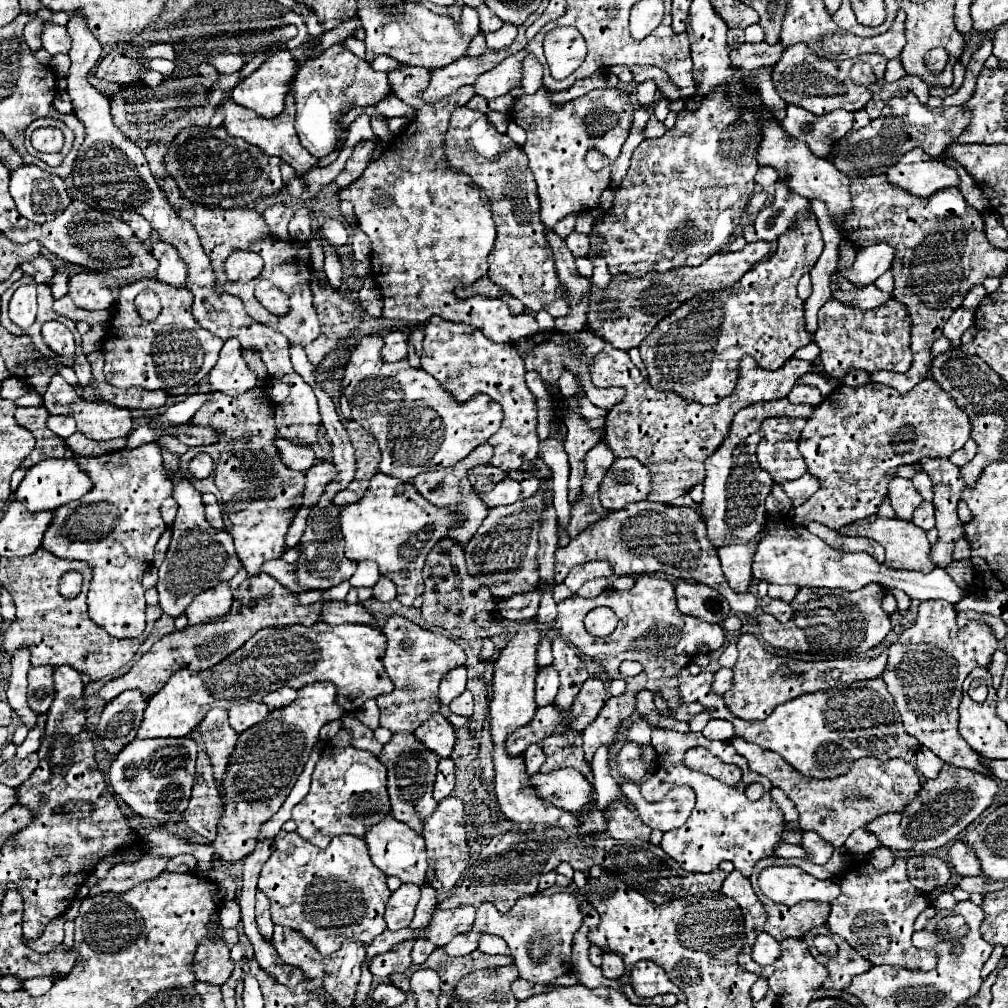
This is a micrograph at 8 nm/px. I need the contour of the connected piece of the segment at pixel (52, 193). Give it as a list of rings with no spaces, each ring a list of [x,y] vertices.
[[[21,166],[19,170],[13,170],[9,192],[17,204],[19,214],[35,224],[45,224],[45,222],[55,220],[55,216],[59,216],[71,202],[65,182],[55,174],[43,172],[39,166]]]

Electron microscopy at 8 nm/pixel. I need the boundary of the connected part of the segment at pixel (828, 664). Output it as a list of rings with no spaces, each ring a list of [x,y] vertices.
[[[743,634],[737,642],[737,650],[739,650],[739,660],[733,666],[735,672],[733,686],[729,692],[725,692],[723,698],[727,708],[733,712],[733,716],[747,722],[765,720],[775,706],[793,700],[797,696],[819,692],[825,688],[835,688],[835,686],[849,686],[855,680],[879,678],[887,664],[887,650],[871,660],[845,658],[845,660],[825,660],[825,662],[797,662],[791,660],[789,656],[779,658],[769,654],[753,634]]]

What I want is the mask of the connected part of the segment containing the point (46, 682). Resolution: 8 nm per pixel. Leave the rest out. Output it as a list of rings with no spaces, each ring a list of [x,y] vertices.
[[[37,666],[29,670],[29,706],[45,714],[53,702],[53,666]]]

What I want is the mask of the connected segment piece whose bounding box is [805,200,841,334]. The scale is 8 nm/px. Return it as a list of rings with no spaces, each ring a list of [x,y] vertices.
[[[809,200],[809,202],[817,212],[819,224],[823,226],[823,240],[825,240],[825,250],[823,250],[821,258],[817,260],[817,264],[813,266],[813,270],[809,272],[811,280],[813,280],[813,294],[805,302],[805,322],[807,322],[809,332],[815,334],[815,330],[817,330],[817,312],[827,302],[827,298],[831,298],[831,274],[837,272],[841,234],[833,226],[827,206],[821,200]]]

